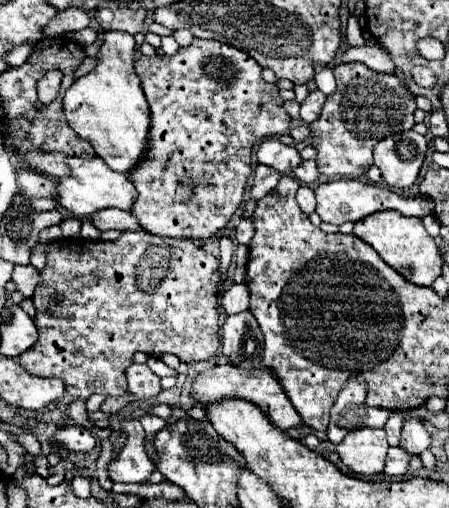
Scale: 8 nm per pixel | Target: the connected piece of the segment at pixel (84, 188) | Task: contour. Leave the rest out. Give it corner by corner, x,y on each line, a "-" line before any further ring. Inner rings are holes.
68,158
68,164
72,168
72,176
70,178
62,178
60,186
58,186
58,196
60,196
60,204
72,212
78,218
88,218
90,214
94,214
96,210
104,210
104,208
120,208
120,210
132,210
138,192
134,190
134,184
130,182
128,174
118,174
114,170
110,170
106,166
106,162
102,162
102,158

